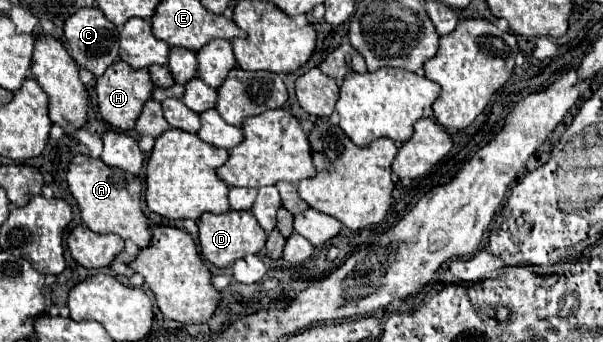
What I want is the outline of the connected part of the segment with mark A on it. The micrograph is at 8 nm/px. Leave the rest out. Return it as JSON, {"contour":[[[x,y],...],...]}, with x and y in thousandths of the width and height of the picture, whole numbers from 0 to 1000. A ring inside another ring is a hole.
{"contour":[[[123,453],[113,482],[109,529],[133,605],[136,652],[146,670],[156,681],[192,681],[202,699],[219,699],[229,722],[242,722],[249,711],[249,658],[232,611],[235,535],[226,512],[196,488],[179,488],[166,465],[146,453]]]}

